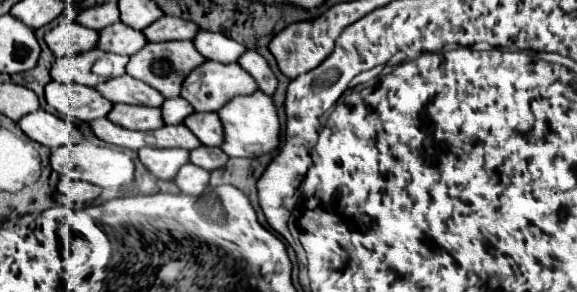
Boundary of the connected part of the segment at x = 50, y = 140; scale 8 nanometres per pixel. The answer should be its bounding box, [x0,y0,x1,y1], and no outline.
[19,111,83,149]

